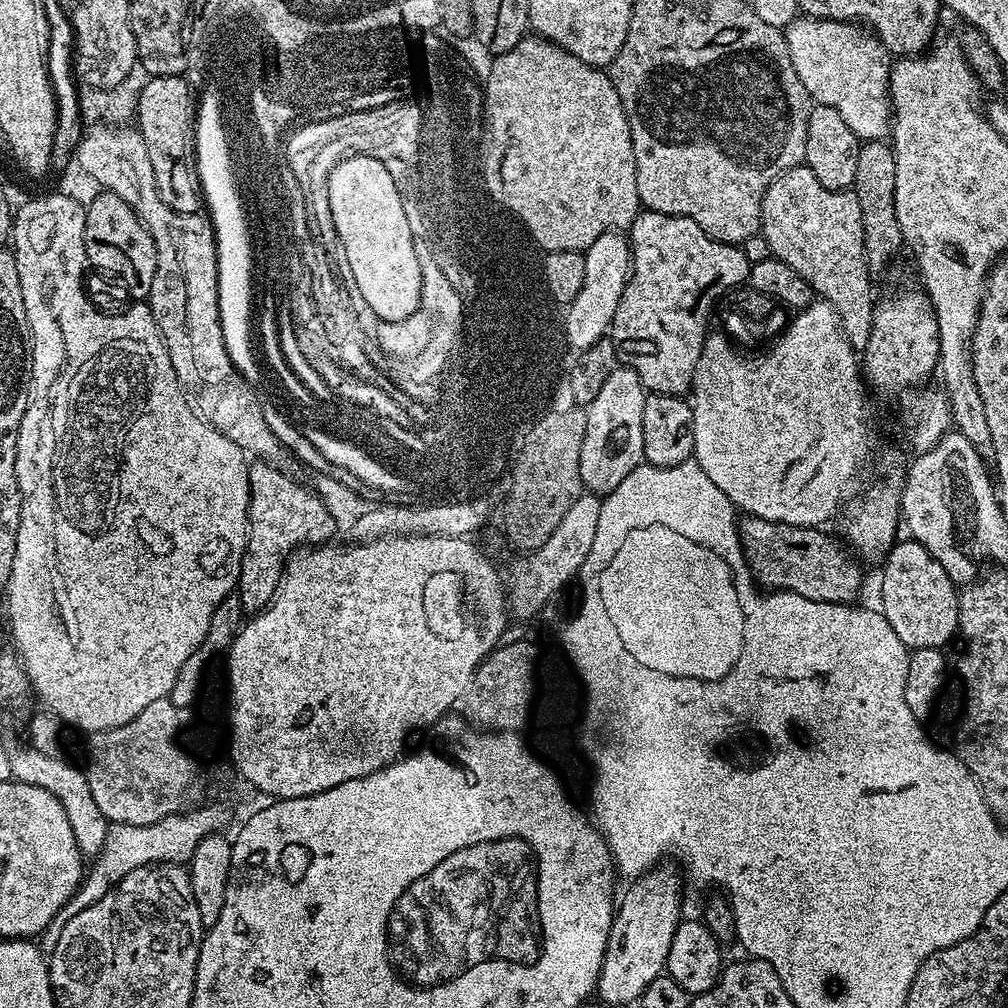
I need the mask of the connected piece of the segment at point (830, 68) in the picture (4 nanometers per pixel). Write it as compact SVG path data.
M798 16L784 33L794 70L813 101L834 106L861 141L884 140L891 127L888 80L892 65L885 45L873 33L851 21Z

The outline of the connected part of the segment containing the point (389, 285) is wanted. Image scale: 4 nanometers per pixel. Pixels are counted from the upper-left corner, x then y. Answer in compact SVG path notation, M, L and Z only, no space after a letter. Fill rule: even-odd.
M367 154L361 156L351 156L348 160L342 160L337 164L335 170L328 175L329 184L329 202L332 211L332 227L338 230L340 241L344 247L342 256L348 266L348 271L354 274L354 282L356 283L355 291L362 299L368 303L370 311L376 315L377 321L395 321L410 318L410 314L416 312L417 306L420 304L420 295L422 294L422 270L419 269L417 255L414 254L414 242L410 234L410 222L406 222L406 213L402 210L402 198L398 194L398 186L394 186L394 178L390 178L390 170L386 170L386 166L382 166L379 159L370 158Z

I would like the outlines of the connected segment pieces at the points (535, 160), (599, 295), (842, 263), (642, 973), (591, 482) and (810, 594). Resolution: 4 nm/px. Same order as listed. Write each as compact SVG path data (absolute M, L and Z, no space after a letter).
M528 34L518 46L493 59L490 74L482 84L482 95L486 98L483 111L488 129L492 131L492 152L488 152L488 160L482 165L488 171L488 184L492 184L492 192L496 192L504 204L512 204L528 224L534 226L536 218L544 218L546 202L568 202L568 194L574 194L576 186L592 186L592 194L598 200L610 198L610 202L616 200L622 204L624 194L630 192L626 198L634 204L638 178L630 126L618 90L614 90L607 71L582 62L582 58L574 58L574 54L548 40Z
M613 230L604 232L588 248L585 248L584 257L584 277L582 278L582 290L567 305L564 312L564 335L571 347L576 350L583 350L594 346L600 340L609 335L612 327L612 319L618 310L618 302L622 302L622 290L626 290L628 277L632 275L632 246L627 235Z
M806 166L781 172L770 182L762 198L760 232L766 238L772 256L786 262L790 270L798 270L798 274L802 274L802 278L810 282L813 293L836 311L846 342L850 342L852 348L863 350L870 340L874 295L872 296L873 277L869 273L864 253L862 210L858 206L855 192L826 190L826 186L822 186L822 182L818 182L818 178L814 178L814 174Z
M657 866L635 877L624 897L614 908L610 934L596 979L595 995L608 1004L635 1005L641 994L665 971L670 942L674 942L676 927L680 925L680 876L672 868Z
M617 366L602 382L602 390L586 406L586 434L582 438L580 477L591 495L609 496L635 468L645 463L642 446L642 409L646 406L646 389L632 368Z
M745 515L739 525L744 557L757 585L768 590L802 594L802 598L810 598L814 602L852 604L859 601L856 599L864 584L861 565L855 559L848 560L845 545L835 535L827 536L819 527L770 522L766 518L749 515Z

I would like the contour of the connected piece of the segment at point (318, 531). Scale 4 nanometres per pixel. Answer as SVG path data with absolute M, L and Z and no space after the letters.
M256 462L249 467L248 485L248 541L242 554L240 583L245 613L255 614L276 599L284 566L293 552L305 546L319 546L331 541L336 532L336 520L324 500L304 484L291 480L283 467L267 462Z

